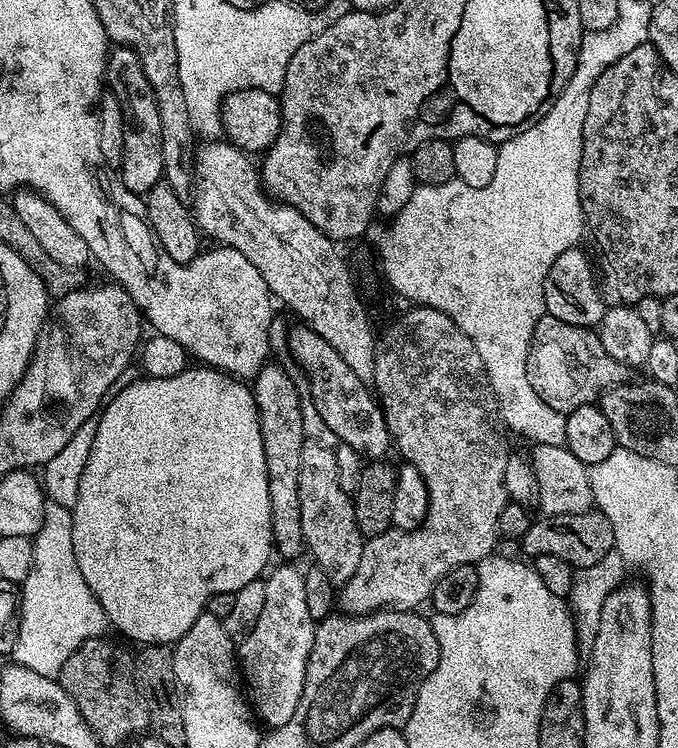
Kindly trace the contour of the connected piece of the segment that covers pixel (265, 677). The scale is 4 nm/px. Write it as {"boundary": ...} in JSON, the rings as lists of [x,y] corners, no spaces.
{"boundary":[[[288,562],[281,563],[279,566],[281,568],[273,567],[264,580],[264,601],[258,626],[254,626],[252,633],[243,637],[238,644],[238,668],[242,673],[242,684],[246,689],[247,699],[250,701],[255,719],[261,725],[268,724],[269,729],[290,722],[290,718],[294,718],[294,710],[298,710],[317,625],[317,621],[310,618],[310,610],[306,607],[306,582],[303,571],[299,567],[292,568],[296,566]]]}

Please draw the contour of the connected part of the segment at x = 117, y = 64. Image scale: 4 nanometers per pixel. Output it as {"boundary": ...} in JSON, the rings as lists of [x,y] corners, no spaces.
{"boundary":[[[116,46],[109,51],[104,74],[107,87],[114,98],[118,98],[118,106],[122,106],[122,118],[126,126],[126,146],[122,150],[118,178],[126,190],[147,194],[164,178],[162,121],[158,119],[158,102],[154,98],[154,90],[146,78],[146,70],[142,70],[140,55],[129,48]]]}

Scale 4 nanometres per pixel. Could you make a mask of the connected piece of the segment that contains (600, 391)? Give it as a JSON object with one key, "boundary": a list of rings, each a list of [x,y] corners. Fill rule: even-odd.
{"boundary":[[[547,314],[534,326],[526,354],[526,378],[534,394],[551,409],[567,414],[578,410],[578,406],[596,404],[608,389],[629,383],[633,376],[633,369],[606,354],[599,331],[570,326]]]}

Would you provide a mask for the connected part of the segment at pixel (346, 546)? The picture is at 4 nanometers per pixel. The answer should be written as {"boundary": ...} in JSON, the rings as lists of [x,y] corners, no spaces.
{"boundary":[[[307,441],[302,450],[298,486],[305,545],[316,558],[317,567],[326,572],[333,584],[342,586],[358,568],[366,540],[358,530],[355,501],[342,490],[338,479],[335,451]]]}

